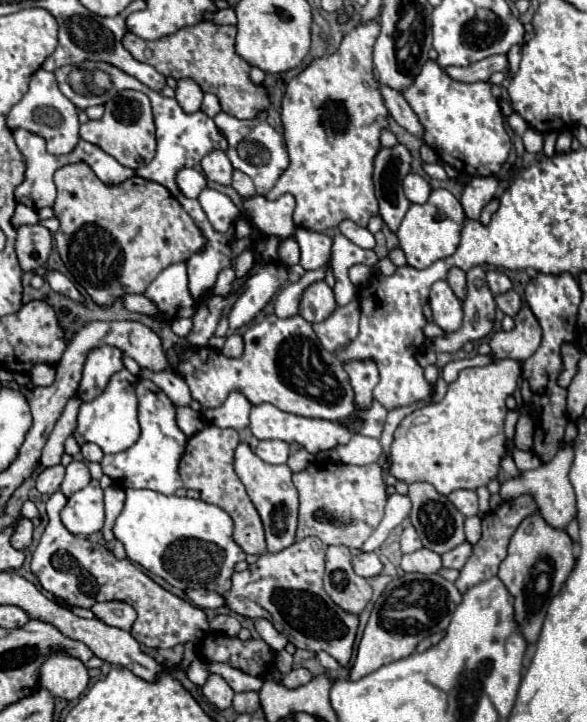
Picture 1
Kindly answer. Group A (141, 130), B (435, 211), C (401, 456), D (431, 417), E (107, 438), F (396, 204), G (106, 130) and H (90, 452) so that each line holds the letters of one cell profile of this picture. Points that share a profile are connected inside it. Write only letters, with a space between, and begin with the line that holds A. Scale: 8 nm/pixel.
A G
B
C D
E
F
H

